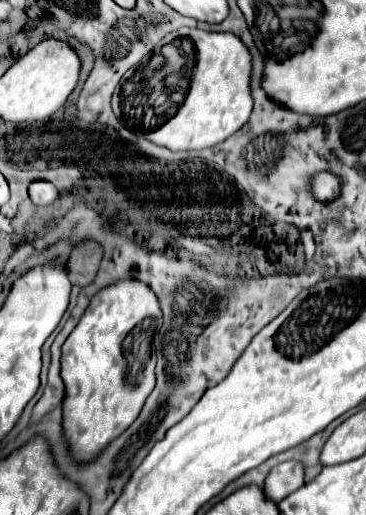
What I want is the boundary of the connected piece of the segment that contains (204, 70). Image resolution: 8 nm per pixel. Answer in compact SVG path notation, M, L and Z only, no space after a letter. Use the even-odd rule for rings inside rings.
M181 28L177 34L171 32L169 38L163 40L173 42L173 38L189 38L189 42L193 42L193 50L197 50L197 62L193 62L193 78L189 78L189 94L185 94L181 110L177 110L169 122L161 122L157 130L145 130L145 140L169 148L171 152L211 148L235 134L251 114L251 54L235 34Z

